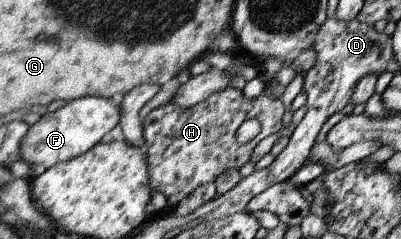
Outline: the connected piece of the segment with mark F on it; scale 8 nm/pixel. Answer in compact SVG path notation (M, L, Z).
M100 96L75 99L65 107L41 116L41 120L30 127L20 148L21 160L30 163L33 172L37 165L45 165L47 169L57 163L76 159L88 153L96 144L107 140L109 134L118 129L121 115L117 99Z

